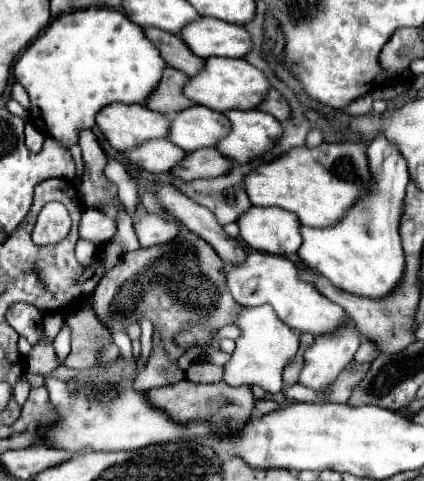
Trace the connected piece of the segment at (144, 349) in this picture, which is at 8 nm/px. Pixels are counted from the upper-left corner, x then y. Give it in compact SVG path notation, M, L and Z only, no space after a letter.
M146 318L139 322L141 328L141 356L144 363L147 364L152 349L153 324Z

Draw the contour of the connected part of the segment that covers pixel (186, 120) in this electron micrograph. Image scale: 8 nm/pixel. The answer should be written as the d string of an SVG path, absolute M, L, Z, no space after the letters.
M190 106L174 114L166 138L178 148L190 152L214 146L226 136L228 128L228 120L220 112L204 106Z

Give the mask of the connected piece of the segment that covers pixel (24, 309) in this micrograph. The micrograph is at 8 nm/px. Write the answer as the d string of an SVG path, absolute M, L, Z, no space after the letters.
M12 304L6 312L6 320L30 344L36 344L38 336L42 336L42 312L32 304Z

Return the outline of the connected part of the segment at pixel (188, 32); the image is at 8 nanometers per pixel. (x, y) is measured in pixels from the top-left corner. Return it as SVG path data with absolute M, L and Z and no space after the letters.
M198 18L186 24L178 36L182 36L186 46L202 58L242 58L250 50L250 34L244 26L216 18Z

